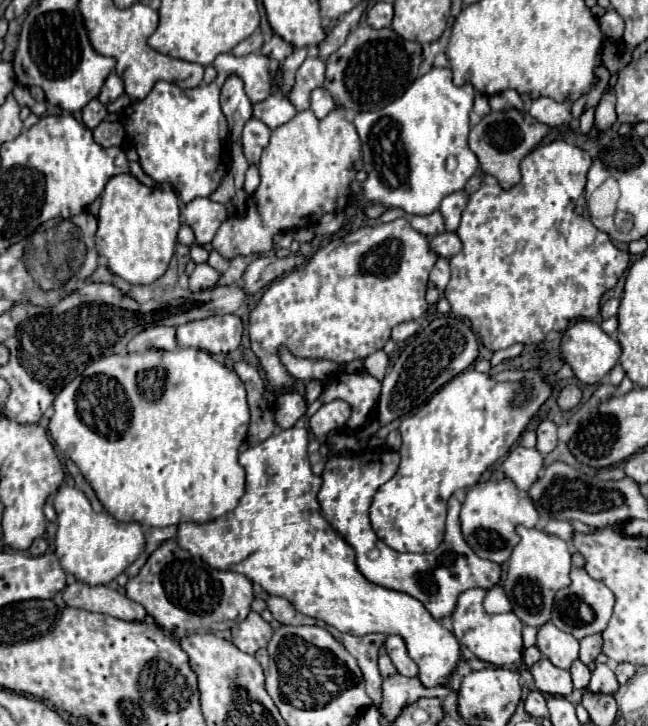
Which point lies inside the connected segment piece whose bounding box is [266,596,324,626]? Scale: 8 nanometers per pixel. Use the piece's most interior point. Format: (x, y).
(282, 610)

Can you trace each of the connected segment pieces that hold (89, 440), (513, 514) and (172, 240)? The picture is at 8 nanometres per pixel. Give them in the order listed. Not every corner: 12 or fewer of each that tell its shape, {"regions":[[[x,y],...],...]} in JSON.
{"regions":[[[196,348],[92,362],[50,436],[116,520],[218,520],[250,412]],[[504,478],[466,494],[460,526],[476,556],[502,564],[538,512]],[[132,174],[108,180],[96,248],[130,284],[176,250],[180,200]]]}

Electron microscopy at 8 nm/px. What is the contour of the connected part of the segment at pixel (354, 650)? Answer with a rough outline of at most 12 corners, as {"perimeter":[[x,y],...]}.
{"perimeter":[[324,628],[358,660],[378,709],[382,682],[376,660],[384,634],[352,636]]}

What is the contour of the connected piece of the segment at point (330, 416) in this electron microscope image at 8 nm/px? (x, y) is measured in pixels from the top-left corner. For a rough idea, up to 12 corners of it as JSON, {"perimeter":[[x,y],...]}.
{"perimeter":[[332,400],[310,418],[314,436],[342,428],[350,418],[344,400]]}

